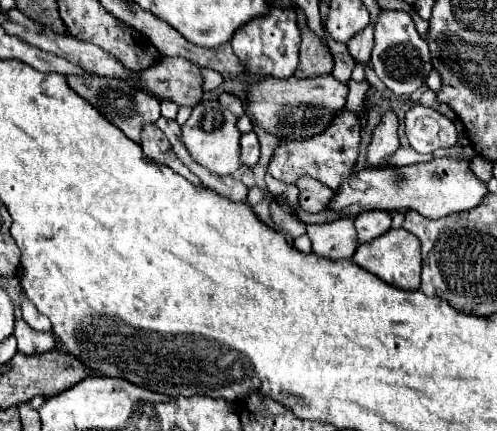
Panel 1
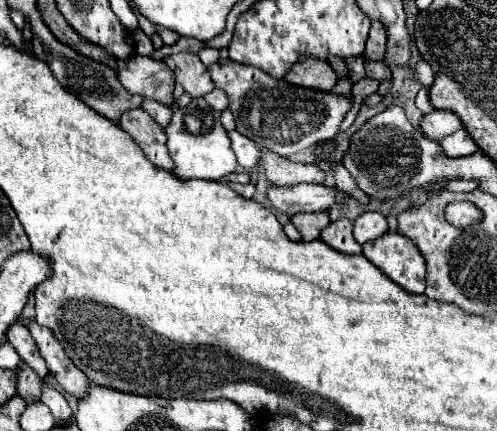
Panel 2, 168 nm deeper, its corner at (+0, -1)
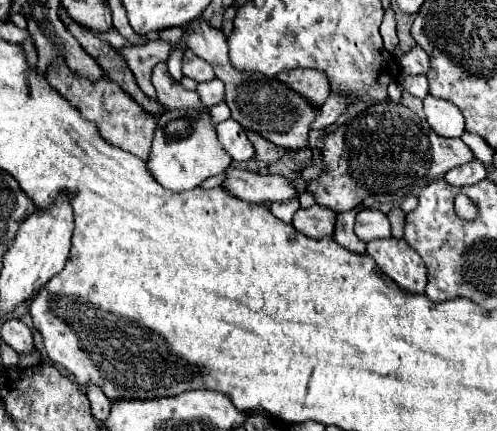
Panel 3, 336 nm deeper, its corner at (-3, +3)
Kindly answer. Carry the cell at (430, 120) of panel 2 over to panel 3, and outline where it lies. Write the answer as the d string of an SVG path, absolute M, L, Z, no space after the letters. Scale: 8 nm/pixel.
M427 95L423 99L423 109L425 109L431 129L437 135L443 135L443 137L461 137L463 135L463 131L465 131L463 113L447 99L437 99L433 95Z

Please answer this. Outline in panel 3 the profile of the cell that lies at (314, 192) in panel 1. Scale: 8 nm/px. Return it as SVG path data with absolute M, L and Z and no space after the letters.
M245 131L245 133L247 133L247 137L249 137L249 141L253 143L255 155L257 155L259 161L271 165L273 161L277 161L277 159L281 159L281 157L285 155L285 149L281 149L281 147L269 143L269 141L263 139L261 135L257 135L257 133L253 133L253 131Z

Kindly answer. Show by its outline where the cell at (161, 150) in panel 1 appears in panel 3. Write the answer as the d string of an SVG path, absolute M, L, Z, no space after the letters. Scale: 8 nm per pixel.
M55 59L47 67L45 77L49 79L49 85L55 91L59 91L59 95L63 99L67 99L81 113L83 119L93 121L97 125L99 135L107 143L111 143L115 147L121 147L123 151L129 151L129 153L137 155L139 159L147 161L151 141L153 141L153 133L155 133L155 125L157 125L155 117L147 115L141 107L137 107L137 103L121 87L117 87L117 83L109 81L107 77L101 77L99 81L89 81L85 77L77 77L63 63L63 59Z

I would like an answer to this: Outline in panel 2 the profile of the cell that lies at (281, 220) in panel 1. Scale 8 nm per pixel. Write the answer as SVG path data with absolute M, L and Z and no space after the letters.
M296 213L290 217L292 225L302 233L304 241L318 239L320 231L330 223L328 213Z

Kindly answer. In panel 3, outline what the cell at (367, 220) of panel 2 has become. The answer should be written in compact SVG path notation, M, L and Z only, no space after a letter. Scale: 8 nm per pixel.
M363 209L357 215L357 223L355 223L355 235L359 239L363 239L365 243L373 241L373 239L381 239L381 237L389 237L391 229L389 229L389 219L385 213L381 213L379 209Z

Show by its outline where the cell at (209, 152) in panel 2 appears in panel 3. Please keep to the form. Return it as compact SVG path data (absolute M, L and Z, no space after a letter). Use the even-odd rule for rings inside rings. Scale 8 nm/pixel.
M165 111L161 117L157 117L157 131L153 137L151 153L147 159L147 169L153 175L157 183L161 183L169 191L187 191L201 185L211 175L219 175L225 171L225 167L231 165L231 157L223 151L215 125L209 117L209 113L199 111ZM175 119L189 119L189 131L187 135L171 135L167 133L167 123Z

